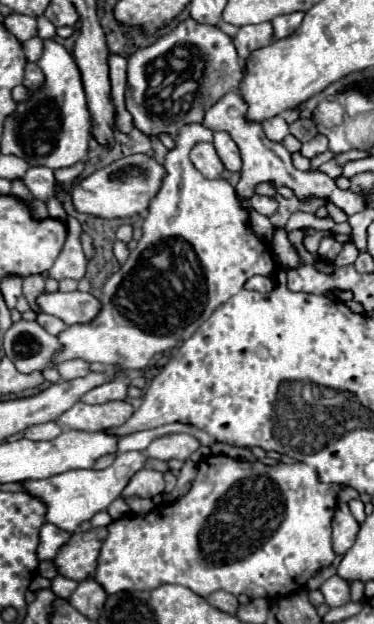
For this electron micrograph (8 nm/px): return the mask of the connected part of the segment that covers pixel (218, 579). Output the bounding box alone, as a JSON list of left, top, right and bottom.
[95,454,337,598]

